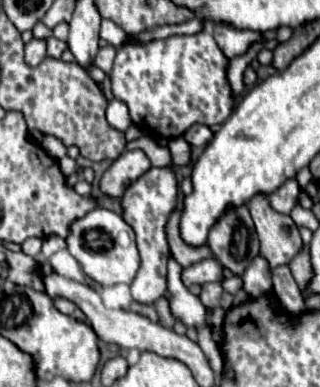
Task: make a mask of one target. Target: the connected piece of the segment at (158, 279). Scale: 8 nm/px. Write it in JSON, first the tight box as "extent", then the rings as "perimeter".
{"extent":[122,167,178,303],"perimeter":[[[152,167],[138,181],[134,181],[124,193],[122,217],[136,233],[136,243],[138,243],[138,251],[140,251],[140,259],[142,259],[142,265],[130,285],[132,299],[136,303],[154,303],[156,299],[166,295],[166,289],[168,289],[166,287],[166,263],[170,257],[170,249],[166,243],[164,225],[166,225],[168,215],[176,207],[176,195],[178,195],[178,181],[170,167],[166,167],[166,169]]]}

